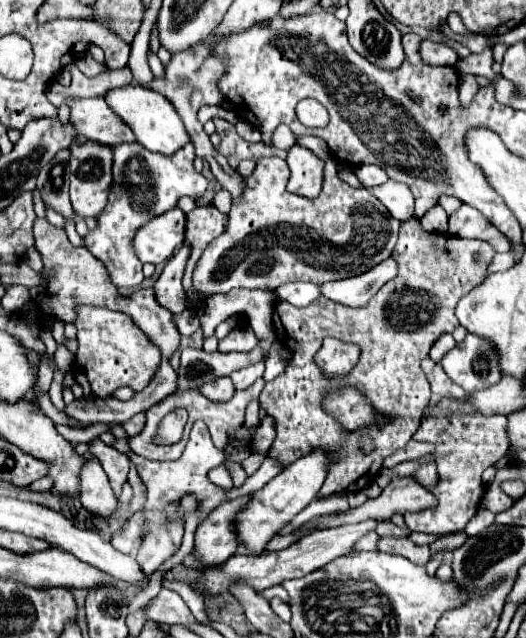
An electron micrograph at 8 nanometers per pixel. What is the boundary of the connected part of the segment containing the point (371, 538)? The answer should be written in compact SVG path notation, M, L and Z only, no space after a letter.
M371 530L369 534L365 534L365 538L359 538L359 540L353 544L353 550L351 550L351 552L367 552L367 550L375 550L375 548L377 548L377 540L379 540L379 536Z

